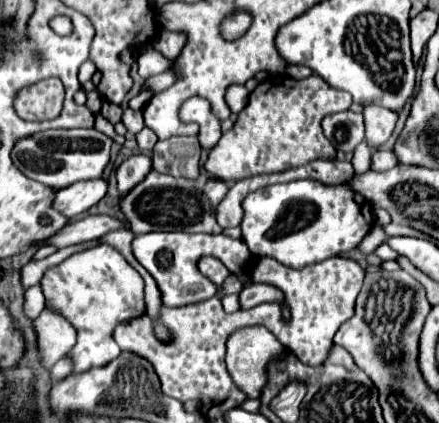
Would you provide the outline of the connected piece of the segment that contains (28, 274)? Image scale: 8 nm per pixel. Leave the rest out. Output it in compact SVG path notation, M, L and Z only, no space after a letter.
M95 239L95 241L91 241L91 243L81 243L81 245L65 247L65 249L59 249L57 253L53 253L53 255L51 255L51 257L47 257L47 259L27 263L27 265L23 267L23 271L21 271L21 283L23 283L23 287L27 289L27 287L31 287L31 285L39 283L39 281L41 281L41 277L43 277L43 273L45 273L49 267L53 267L53 265L57 265L57 263L65 261L65 259L67 259L67 257L71 257L73 253L77 253L77 251L85 251L85 249L95 247L95 245L101 245L101 243L103 243L103 241Z

